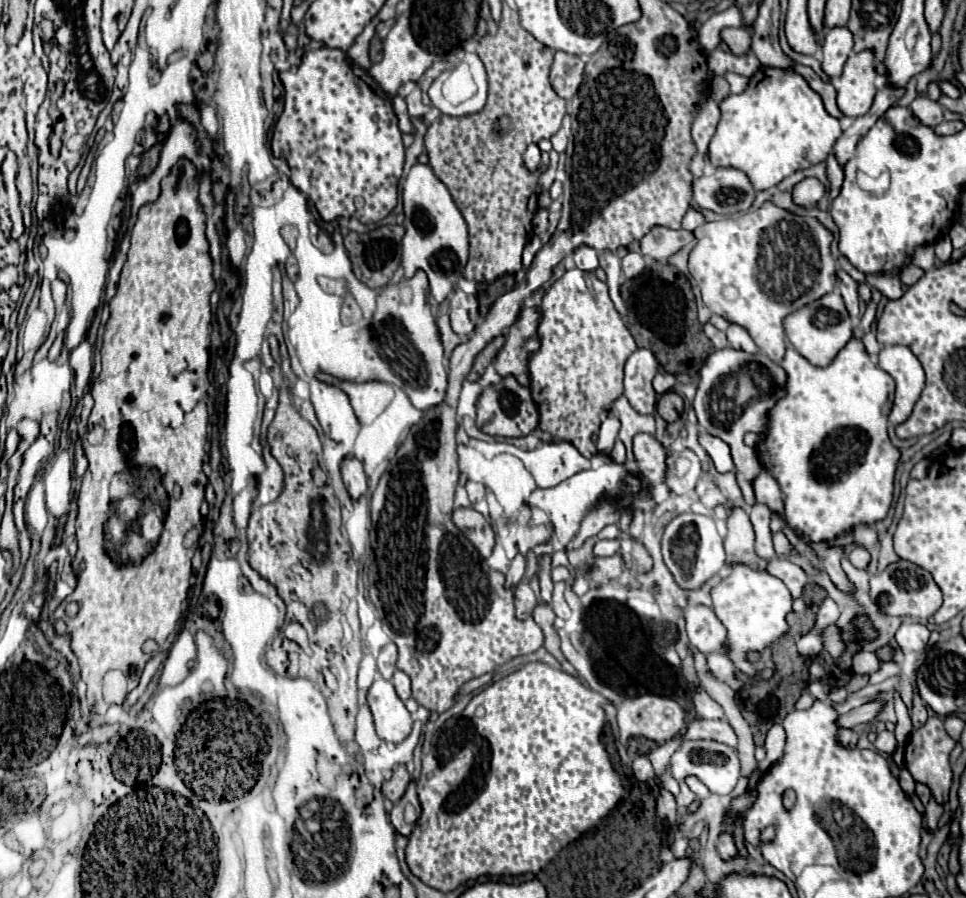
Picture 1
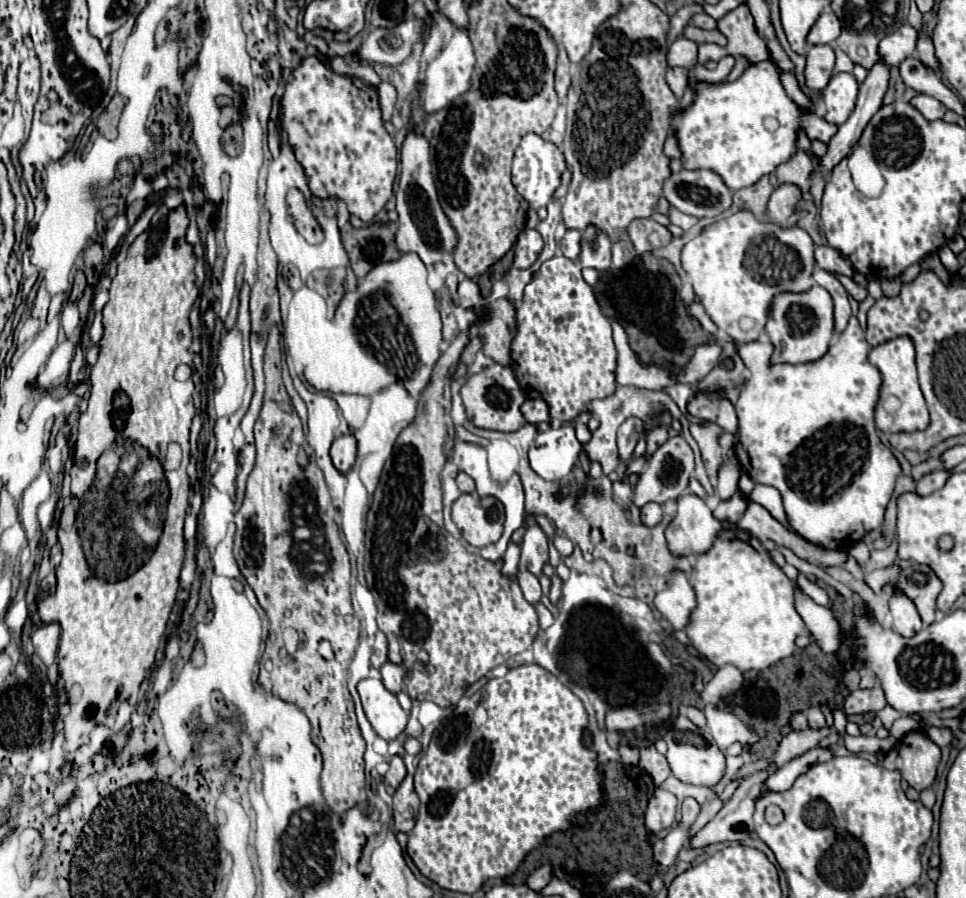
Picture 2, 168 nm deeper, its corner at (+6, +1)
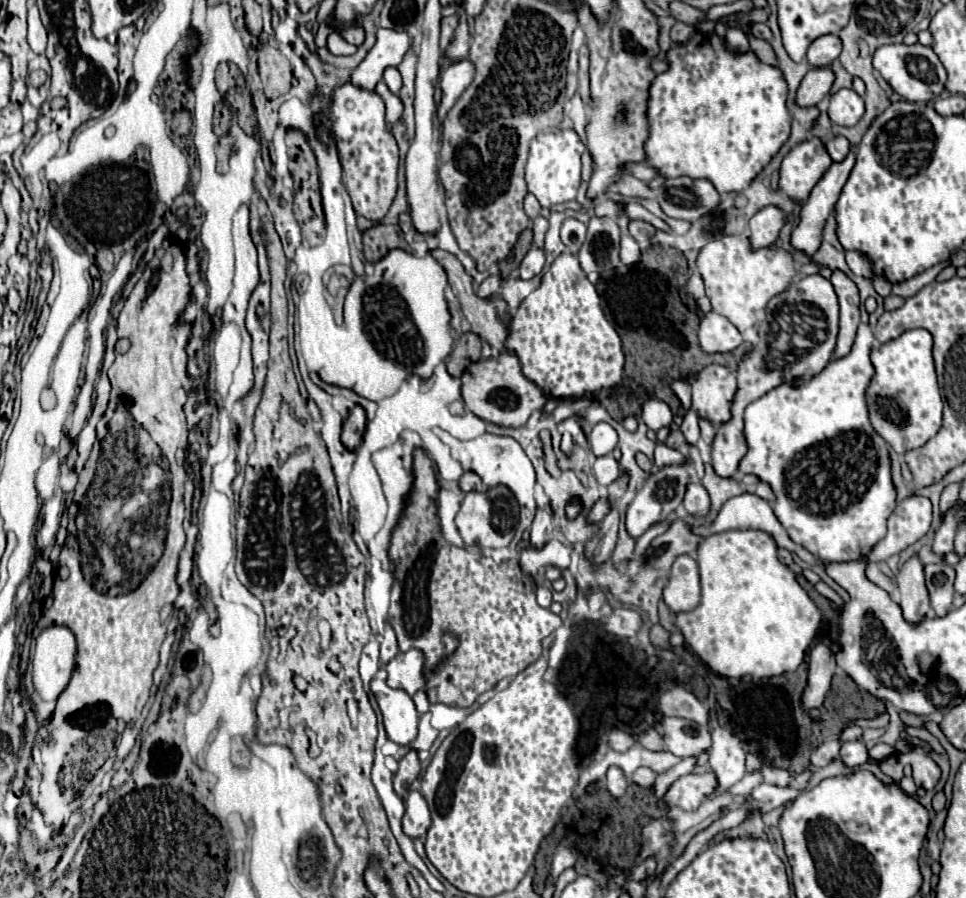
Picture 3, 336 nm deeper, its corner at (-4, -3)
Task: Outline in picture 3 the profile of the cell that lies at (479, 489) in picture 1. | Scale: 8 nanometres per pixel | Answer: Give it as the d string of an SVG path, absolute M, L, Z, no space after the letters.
M465 472L459 480L459 486L463 492L485 492L487 490L475 472Z

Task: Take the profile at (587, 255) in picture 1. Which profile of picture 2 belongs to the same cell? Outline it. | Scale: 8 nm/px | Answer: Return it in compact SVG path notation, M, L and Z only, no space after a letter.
M567 230L565 236L563 236L561 242L559 242L559 248L561 248L563 256L567 256L567 258L571 258L571 260L577 260L579 240L581 240L581 232L579 232L579 230Z

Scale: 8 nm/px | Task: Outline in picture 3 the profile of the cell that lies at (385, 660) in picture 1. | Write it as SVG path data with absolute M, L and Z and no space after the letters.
M387 624L387 626L385 626L385 632L383 632L383 642L381 642L381 662L387 664L387 662L391 662L397 654L399 654L397 638L395 638L393 628Z

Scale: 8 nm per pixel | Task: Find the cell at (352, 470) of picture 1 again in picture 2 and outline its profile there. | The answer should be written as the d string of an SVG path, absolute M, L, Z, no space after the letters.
M341 434L341 436L337 436L333 446L331 446L331 458L333 458L335 468L345 474L345 470L349 470L349 466L353 466L355 460L357 460L355 436L353 434Z

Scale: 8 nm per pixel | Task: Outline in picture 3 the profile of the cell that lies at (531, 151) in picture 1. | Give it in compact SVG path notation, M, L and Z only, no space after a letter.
M555 130L539 134L533 138L525 168L525 180L529 192L539 200L541 208L551 208L569 200L575 200L577 188L581 184L581 156L585 144L573 130Z

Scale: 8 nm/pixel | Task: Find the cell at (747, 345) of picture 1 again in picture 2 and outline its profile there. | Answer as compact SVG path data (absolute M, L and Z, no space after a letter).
M851 316L847 328L835 336L827 354L807 364L769 364L771 342L739 344L739 356L747 366L747 380L735 404L739 432L735 454L753 482L769 484L783 496L783 508L793 532L815 546L827 550L849 550L867 532L879 530L885 506L893 494L895 480L901 474L897 458L881 444L873 422L877 390L881 388L879 370L869 364L869 344L857 316Z

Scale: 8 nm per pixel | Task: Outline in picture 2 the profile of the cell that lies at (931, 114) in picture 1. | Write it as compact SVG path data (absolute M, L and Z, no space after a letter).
M923 94L915 96L915 98L911 100L911 104L913 104L927 120L939 120L939 118L943 118L943 114L945 114L945 110L947 110L941 102L937 102L935 98L923 96Z

